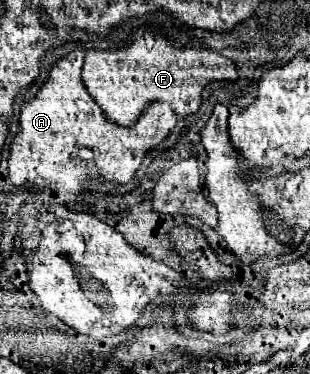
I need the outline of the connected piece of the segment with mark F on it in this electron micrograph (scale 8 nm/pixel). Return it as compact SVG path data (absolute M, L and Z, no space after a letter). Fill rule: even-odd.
M135 32L135 36L133 36L135 40L133 40L133 44L131 46L125 46L125 48L119 48L119 50L87 50L87 56L85 56L85 66L83 66L83 84L85 84L85 88L87 88L87 92L91 94L91 98L99 104L99 108L101 108L101 112L107 116L107 120L109 122L113 122L113 124L117 124L117 126L133 126L135 122L137 122L137 118L145 112L145 106L147 104L151 104L151 102L155 102L155 100L159 100L159 102L169 102L171 104L171 108L173 108L173 112L179 116L179 118L187 118L189 114L195 114L199 108L201 108L201 102L203 102L203 98L201 98L201 92L203 92L203 88L207 86L207 84L211 84L211 82L237 82L237 78L239 78L239 74L237 74L237 68L235 68L235 64L229 60L229 58L225 58L225 56L221 56L219 52L213 52L213 50L207 50L205 46L201 46L201 44L191 44L189 48L179 48L177 44L163 44L163 46L155 46L153 50L147 50L145 48L145 44L143 44L143 38L139 38L137 36L137 32Z

